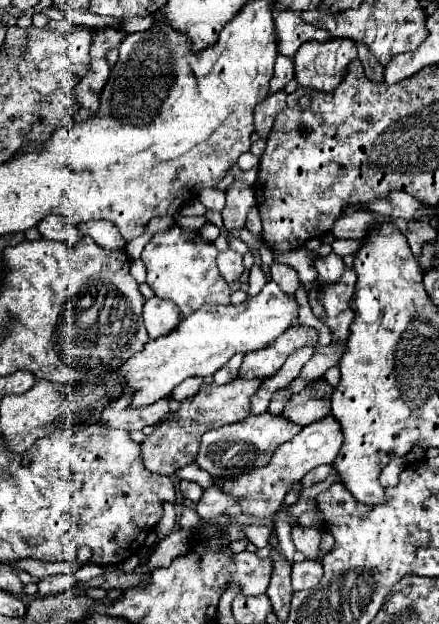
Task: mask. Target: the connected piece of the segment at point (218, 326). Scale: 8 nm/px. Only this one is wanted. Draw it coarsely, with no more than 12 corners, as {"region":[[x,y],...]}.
{"region":[[268,281],[244,303],[202,305],[118,371],[150,405],[298,321]]}

